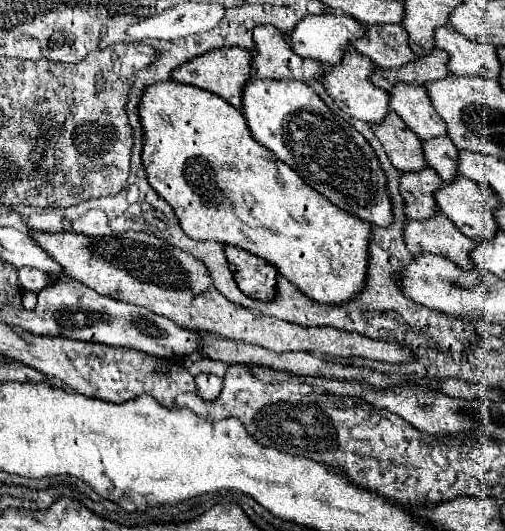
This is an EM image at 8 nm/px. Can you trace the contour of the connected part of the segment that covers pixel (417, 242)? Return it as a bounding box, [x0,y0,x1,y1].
[404,215,478,269]

